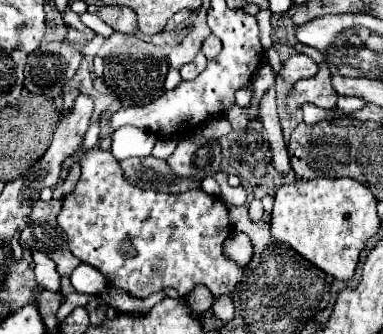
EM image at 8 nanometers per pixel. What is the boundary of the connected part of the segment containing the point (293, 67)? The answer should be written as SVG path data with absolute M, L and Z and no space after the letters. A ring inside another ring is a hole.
M294 53L280 69L280 77L288 83L294 85L298 79L310 79L318 73L318 65L304 53Z

